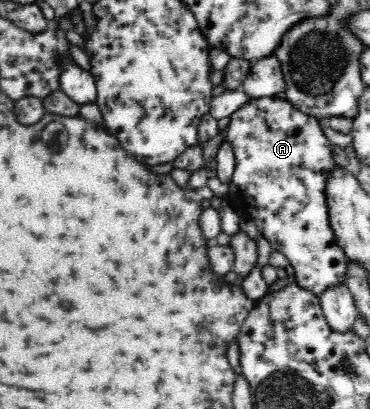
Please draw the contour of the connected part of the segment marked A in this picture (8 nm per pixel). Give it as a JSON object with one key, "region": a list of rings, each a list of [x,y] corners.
{"region":[[[278,96],[251,98],[229,118],[226,140],[234,149],[236,168],[228,183],[228,203],[254,220],[258,232],[269,241],[273,251],[286,255],[295,271],[294,282],[300,287],[319,295],[324,289],[342,283],[349,260],[338,246],[330,226],[325,191],[327,176],[336,164],[332,159],[332,144],[324,135],[319,120],[300,112],[292,103]]]}

